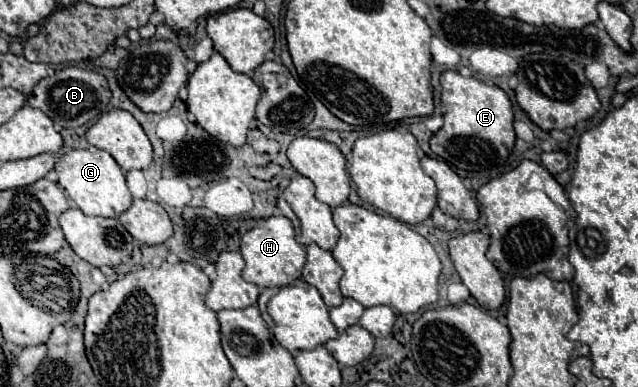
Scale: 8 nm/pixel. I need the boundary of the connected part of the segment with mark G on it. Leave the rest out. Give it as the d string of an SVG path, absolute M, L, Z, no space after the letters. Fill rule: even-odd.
M69 149L55 163L55 171L59 175L59 185L67 191L67 195L75 201L75 205L85 215L101 215L101 217L119 217L125 209L129 209L133 197L125 185L123 169L117 161L103 149Z

